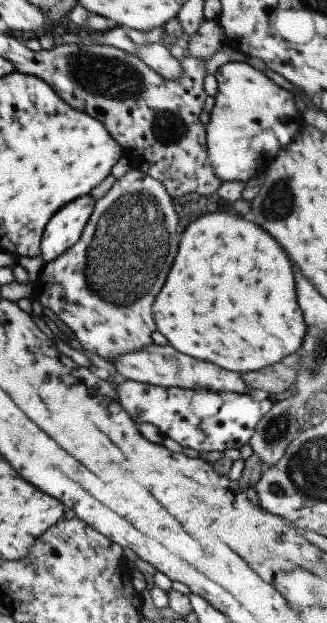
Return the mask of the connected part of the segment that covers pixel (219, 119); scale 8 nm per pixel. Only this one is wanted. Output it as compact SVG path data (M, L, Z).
M231 61L222 64L216 72L213 74L214 78L216 78L216 95L214 95L214 104L209 112L208 122L205 124L205 146L207 158L210 161L210 165L212 167L212 171L214 171L214 175L218 177L221 181L242 181L242 183L246 183L246 181L250 181L250 179L254 177L259 177L258 171L261 171L263 167L265 167L269 162L274 159L274 156L278 153L280 148L289 145L291 140L295 137L296 133L302 129L302 121L303 117L300 116L298 111L298 107L296 107L296 103L294 103L293 93L285 90L272 82L268 77L266 77L260 70L256 70L252 68L246 62L240 61Z

